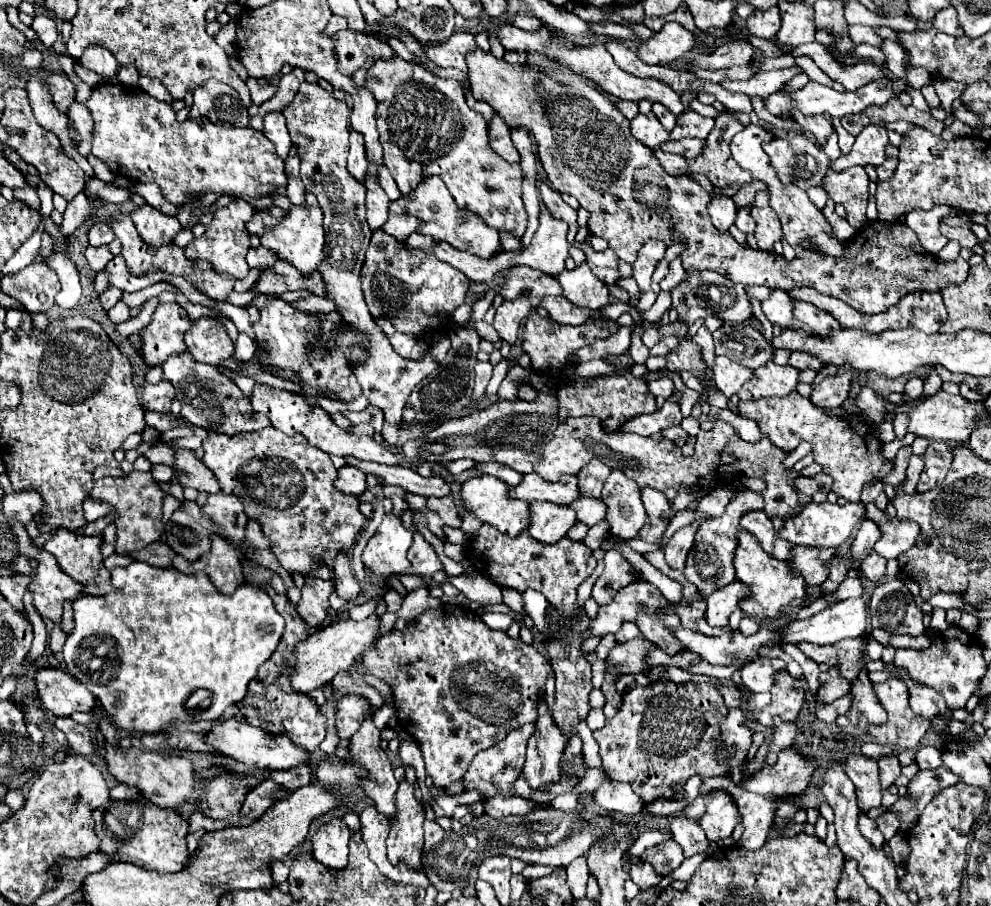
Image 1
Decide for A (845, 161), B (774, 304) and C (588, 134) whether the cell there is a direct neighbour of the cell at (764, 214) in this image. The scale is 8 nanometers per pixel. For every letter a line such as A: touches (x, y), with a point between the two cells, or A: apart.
A: apart
B: apart
C: touches (765, 249)

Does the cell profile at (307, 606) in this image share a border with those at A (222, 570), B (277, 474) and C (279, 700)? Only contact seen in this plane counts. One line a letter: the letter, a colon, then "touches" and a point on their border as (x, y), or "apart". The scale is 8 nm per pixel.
A: apart
B: touches (318, 575)
C: touches (301, 619)

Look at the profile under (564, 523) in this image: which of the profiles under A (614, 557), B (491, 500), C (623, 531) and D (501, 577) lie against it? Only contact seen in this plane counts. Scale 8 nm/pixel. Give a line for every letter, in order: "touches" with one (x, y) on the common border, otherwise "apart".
A: apart
B: touches (530, 517)
C: apart
D: touches (544, 543)

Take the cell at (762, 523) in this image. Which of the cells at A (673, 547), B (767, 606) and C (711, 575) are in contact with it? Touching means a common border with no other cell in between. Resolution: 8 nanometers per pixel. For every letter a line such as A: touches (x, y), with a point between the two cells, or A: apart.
A: apart
B: touches (755, 540)
C: touches (746, 512)

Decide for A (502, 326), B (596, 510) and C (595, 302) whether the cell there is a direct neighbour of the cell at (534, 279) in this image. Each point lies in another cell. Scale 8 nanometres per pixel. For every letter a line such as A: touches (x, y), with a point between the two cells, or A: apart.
A: touches (521, 299)
B: apart
C: touches (557, 283)

